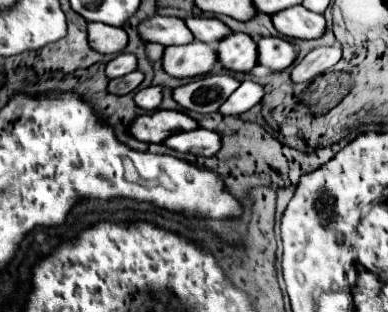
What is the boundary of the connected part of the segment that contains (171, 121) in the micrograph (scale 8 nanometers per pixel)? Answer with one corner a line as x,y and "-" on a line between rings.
155,110
153,114
141,114
127,126
129,134
141,142
163,142
171,134
193,128
197,128
193,118
177,110

